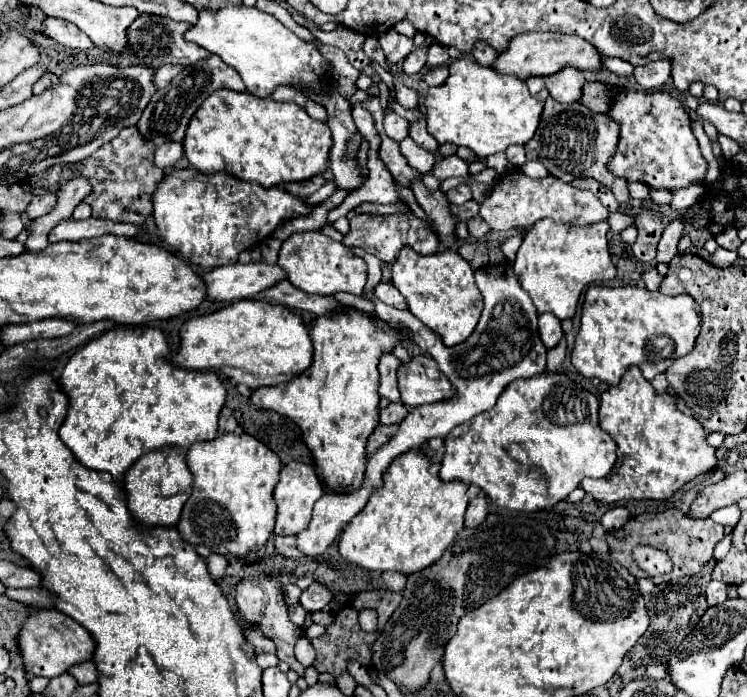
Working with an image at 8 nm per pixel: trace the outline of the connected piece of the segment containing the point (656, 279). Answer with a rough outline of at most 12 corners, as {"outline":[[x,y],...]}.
{"outline":[[656,269],[644,273],[644,285],[648,291],[658,291],[662,275]]}

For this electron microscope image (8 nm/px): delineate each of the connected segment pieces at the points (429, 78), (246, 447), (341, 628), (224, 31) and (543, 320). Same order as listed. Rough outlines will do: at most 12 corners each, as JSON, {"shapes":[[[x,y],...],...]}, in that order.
{"shapes":[[[446,65],[424,73],[430,87],[442,85],[448,79]],[[248,433],[194,443],[176,527],[244,557],[274,531],[278,455]],[[344,605],[324,635],[312,639],[314,667],[330,675],[348,663],[372,667],[376,633]],[[256,7],[200,11],[184,35],[246,89],[330,83],[316,39]],[[552,313],[540,315],[542,343],[556,347],[564,337],[560,319]]]}

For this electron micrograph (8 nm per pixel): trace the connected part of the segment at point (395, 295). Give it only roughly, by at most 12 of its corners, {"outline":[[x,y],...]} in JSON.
{"outline":[[376,285],[376,297],[386,305],[406,309],[404,297],[394,285]]}

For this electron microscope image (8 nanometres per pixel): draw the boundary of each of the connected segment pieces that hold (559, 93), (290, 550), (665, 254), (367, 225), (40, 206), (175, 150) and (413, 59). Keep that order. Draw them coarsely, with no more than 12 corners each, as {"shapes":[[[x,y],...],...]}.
{"shapes":[[[566,67],[548,77],[528,79],[530,91],[548,87],[560,103],[580,101],[582,71]],[[296,535],[276,537],[276,551],[284,557],[300,557]],[[686,217],[666,225],[658,243],[658,263],[668,263],[678,253]],[[360,213],[342,243],[394,261],[406,243],[436,253],[438,235],[410,213]],[[54,193],[36,195],[24,217],[38,219],[56,205]],[[166,143],[156,149],[154,161],[162,171],[184,155],[182,143]],[[426,47],[414,51],[402,61],[406,75],[416,75],[426,65]]]}

